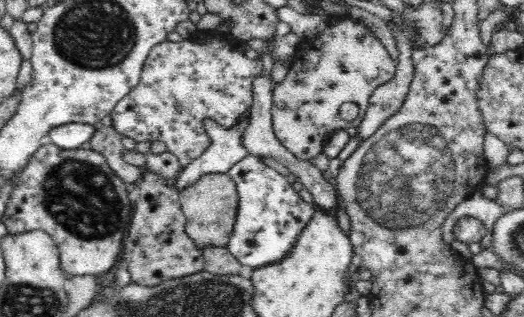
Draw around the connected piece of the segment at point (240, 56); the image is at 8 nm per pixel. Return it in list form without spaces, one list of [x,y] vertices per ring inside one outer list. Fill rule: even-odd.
[[[208,32],[199,43],[184,39],[179,42],[165,40],[152,47],[139,83],[113,109],[110,114],[112,127],[123,137],[135,140],[136,143],[160,141],[165,143],[167,151],[173,153],[182,167],[190,165],[211,145],[203,123],[213,120],[225,129],[231,129],[239,123],[241,116],[250,110],[253,101],[253,80],[263,71],[261,57],[250,59],[246,52],[237,52],[232,40],[215,32]]]

